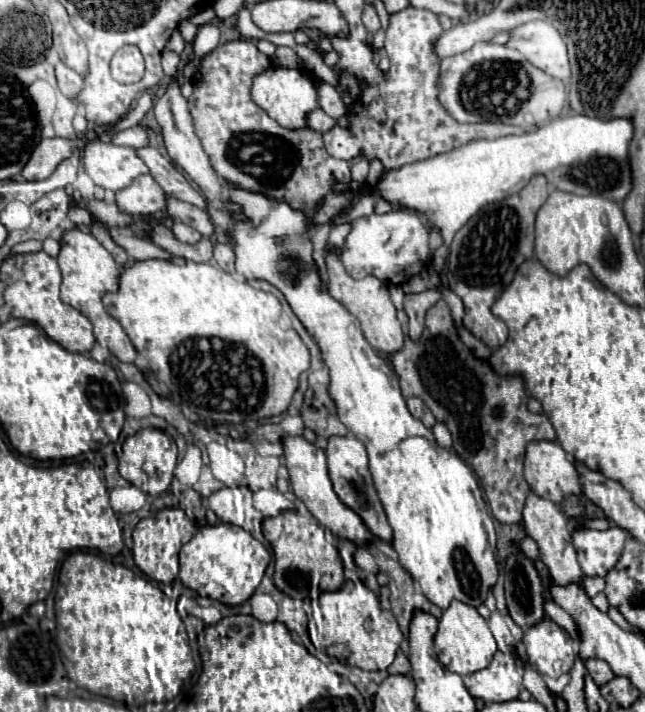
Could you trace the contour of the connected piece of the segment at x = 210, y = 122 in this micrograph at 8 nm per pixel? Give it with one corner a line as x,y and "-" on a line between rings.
229,41
239,45
219,45
211,51
199,65
193,77
193,95
189,97
189,111
195,123
195,133
201,139
207,155
211,157
213,169
233,187
245,189
251,193
263,193
269,199
285,201
289,207
305,213
309,227
323,225
331,221
339,211
349,207
353,193
351,191
335,191
335,183
351,181
351,165
347,161
331,157
323,147
321,133
303,127
303,129
285,129
275,119
271,119
257,103
251,99
253,77
261,75
265,69
273,65
273,61
261,53
251,41

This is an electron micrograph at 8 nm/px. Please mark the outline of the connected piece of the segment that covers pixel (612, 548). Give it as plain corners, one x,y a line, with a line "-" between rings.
609,527
605,531
581,529
573,533
573,545
581,569
587,577
605,577
607,571
617,563
627,531
621,527

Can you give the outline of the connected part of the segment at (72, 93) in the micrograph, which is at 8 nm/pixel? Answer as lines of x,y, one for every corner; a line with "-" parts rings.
57,63
55,65
55,75
57,75
57,83
59,83
59,89
65,97
71,97
75,99
81,89
83,89
83,77
77,75
73,69
65,67
63,63

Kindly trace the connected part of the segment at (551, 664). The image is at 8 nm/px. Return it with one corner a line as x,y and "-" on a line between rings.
545,619
541,627
529,627
523,635
523,645
527,663
541,675
559,677
573,667
573,639
569,639
569,633
561,631
551,619

